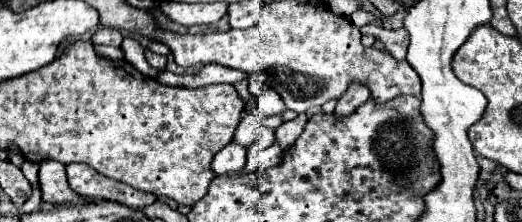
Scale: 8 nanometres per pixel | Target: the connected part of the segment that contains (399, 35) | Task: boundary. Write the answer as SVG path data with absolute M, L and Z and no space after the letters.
M366 24L360 28L362 34L372 34L374 38L378 38L386 52L392 54L396 60L404 60L406 58L406 30L398 28L398 30L386 30L382 26L376 24Z

